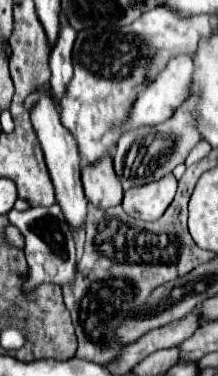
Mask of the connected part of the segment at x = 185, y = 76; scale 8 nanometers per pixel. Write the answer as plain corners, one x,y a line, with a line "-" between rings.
191,56
173,58
171,64
167,64
167,68
147,86
147,90
143,90
143,94
139,94
135,108
131,108
131,118
125,126
125,132
135,130
139,126
155,126
155,124
169,120
173,116
173,112
187,100
191,82
193,82
193,60
191,60

